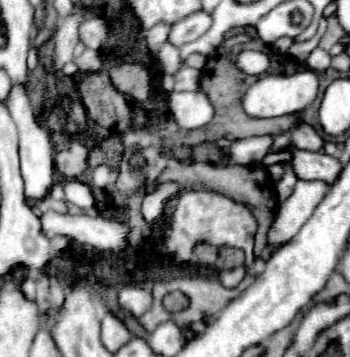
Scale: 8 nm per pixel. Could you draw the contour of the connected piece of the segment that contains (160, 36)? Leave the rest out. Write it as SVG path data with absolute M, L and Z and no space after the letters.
M160 23L160 25L152 27L150 31L140 33L140 35L138 35L138 39L140 39L140 37L146 37L148 47L150 47L150 55L156 55L156 53L160 51L160 47L168 41L168 33L170 33L170 25Z

